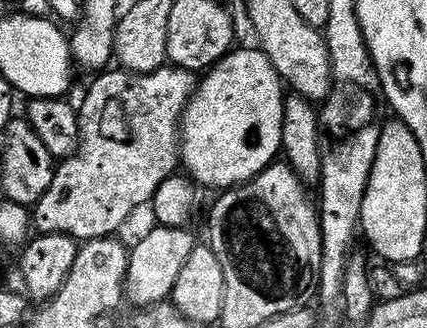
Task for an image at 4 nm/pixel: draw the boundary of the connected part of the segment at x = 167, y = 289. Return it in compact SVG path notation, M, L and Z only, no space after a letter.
M153 225L153 228L138 241L134 247L128 248L129 264L125 270L125 286L123 295L138 308L149 307L152 303L168 300L173 294L175 277L179 277L179 269L183 269L183 261L193 251L195 240L192 230L183 227L162 227Z

